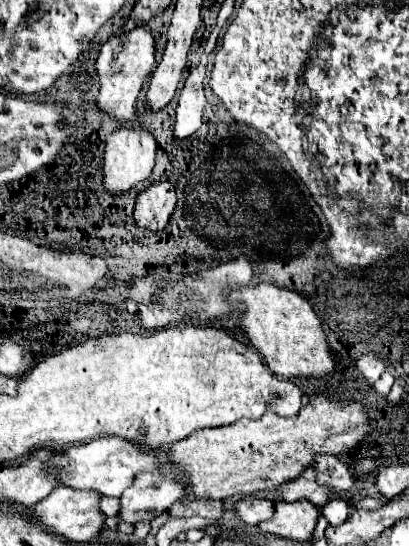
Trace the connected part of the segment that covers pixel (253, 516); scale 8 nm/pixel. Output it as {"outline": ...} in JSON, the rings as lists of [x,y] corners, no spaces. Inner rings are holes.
{"outline":[[[242,498],[236,502],[236,510],[242,522],[246,524],[260,524],[272,518],[274,500],[268,498]]]}

